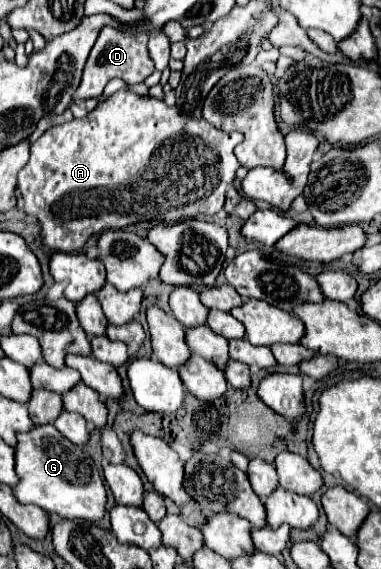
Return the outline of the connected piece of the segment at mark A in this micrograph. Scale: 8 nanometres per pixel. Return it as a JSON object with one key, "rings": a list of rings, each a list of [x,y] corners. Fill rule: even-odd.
{"rings":[[[114,92],[112,96],[108,96],[106,100],[98,102],[98,106],[86,116],[86,118],[74,118],[72,122],[66,124],[58,124],[48,128],[32,146],[30,146],[30,160],[28,164],[18,172],[18,188],[22,192],[24,198],[24,212],[38,218],[40,224],[40,240],[44,246],[48,246],[50,250],[56,252],[78,252],[84,248],[84,244],[100,232],[106,230],[120,230],[126,228],[130,224],[136,222],[144,222],[144,220],[152,220],[152,222],[164,222],[164,224],[174,224],[186,218],[206,218],[206,216],[214,216],[216,212],[222,210],[224,206],[224,194],[228,190],[228,186],[234,180],[234,174],[238,170],[238,160],[234,156],[234,146],[238,142],[242,142],[242,134],[240,132],[220,132],[214,126],[210,126],[204,120],[186,120],[184,116],[180,116],[180,112],[176,108],[168,108],[162,100],[150,98],[150,96],[138,96],[134,92]]]}

